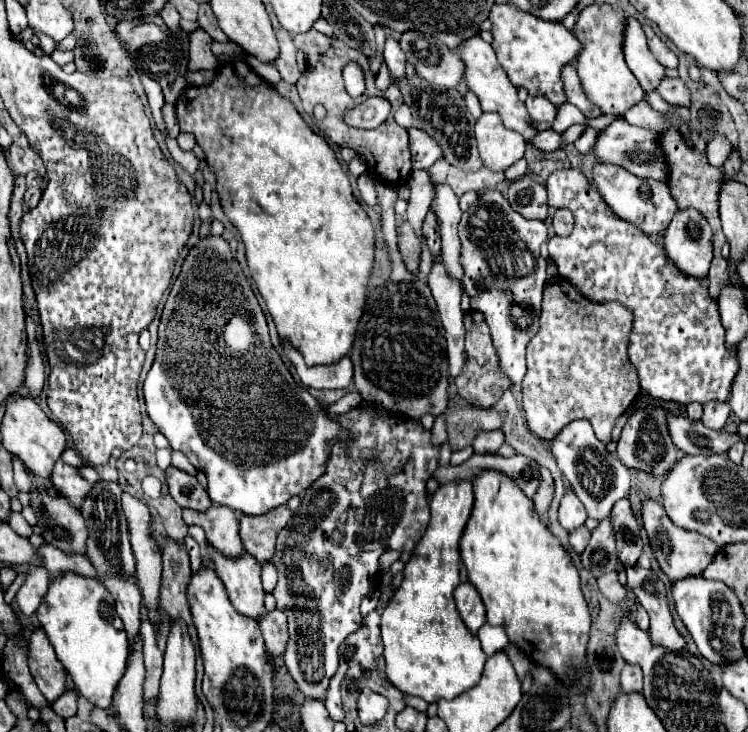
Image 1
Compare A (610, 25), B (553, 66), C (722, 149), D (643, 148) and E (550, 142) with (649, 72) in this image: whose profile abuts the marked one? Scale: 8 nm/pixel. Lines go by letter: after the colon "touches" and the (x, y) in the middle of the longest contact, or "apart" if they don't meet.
A: touches (625, 59)
B: apart
C: apart
D: apart
E: apart

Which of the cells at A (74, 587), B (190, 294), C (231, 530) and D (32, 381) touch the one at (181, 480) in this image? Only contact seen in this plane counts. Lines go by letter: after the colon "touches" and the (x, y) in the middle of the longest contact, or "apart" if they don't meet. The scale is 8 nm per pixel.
A: apart
B: touches (209, 496)
C: touches (198, 510)
D: apart

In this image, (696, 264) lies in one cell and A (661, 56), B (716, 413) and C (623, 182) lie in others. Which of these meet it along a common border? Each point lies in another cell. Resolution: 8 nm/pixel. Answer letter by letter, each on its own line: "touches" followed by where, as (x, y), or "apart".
A: apart
B: apart
C: touches (669, 223)

